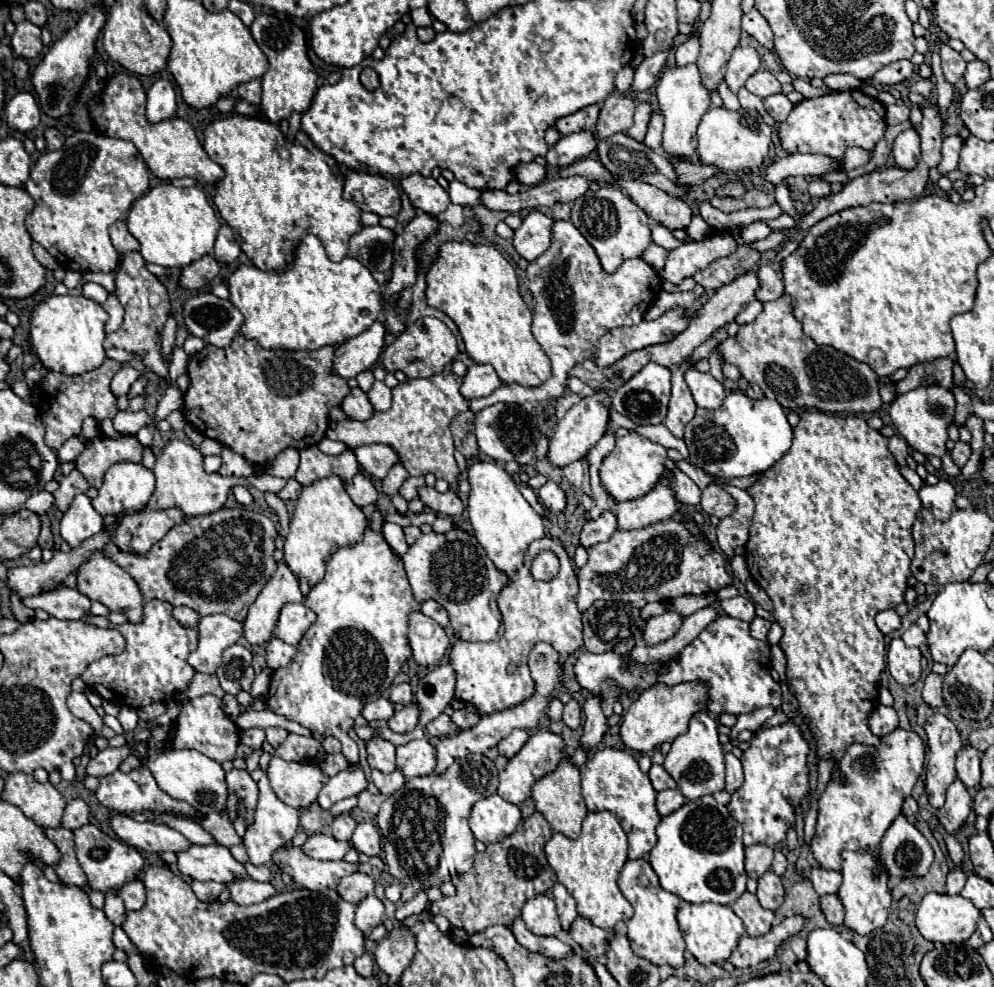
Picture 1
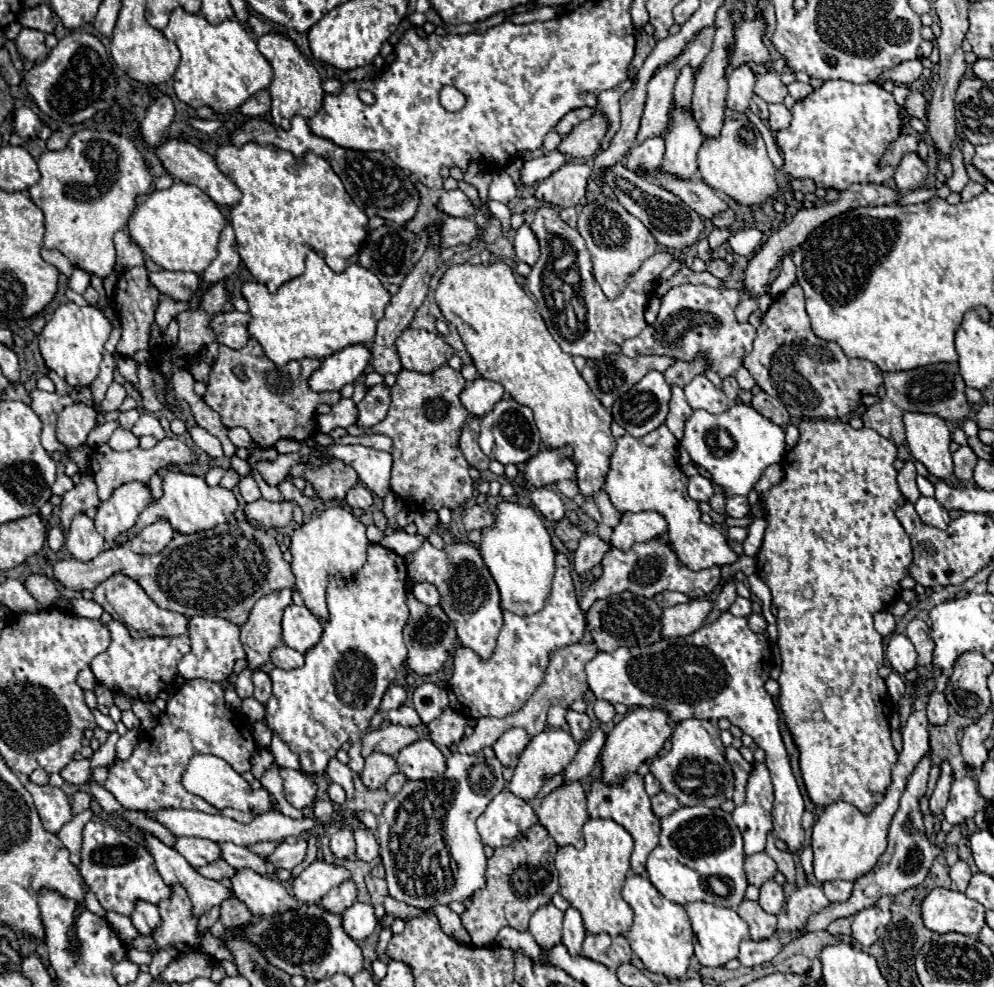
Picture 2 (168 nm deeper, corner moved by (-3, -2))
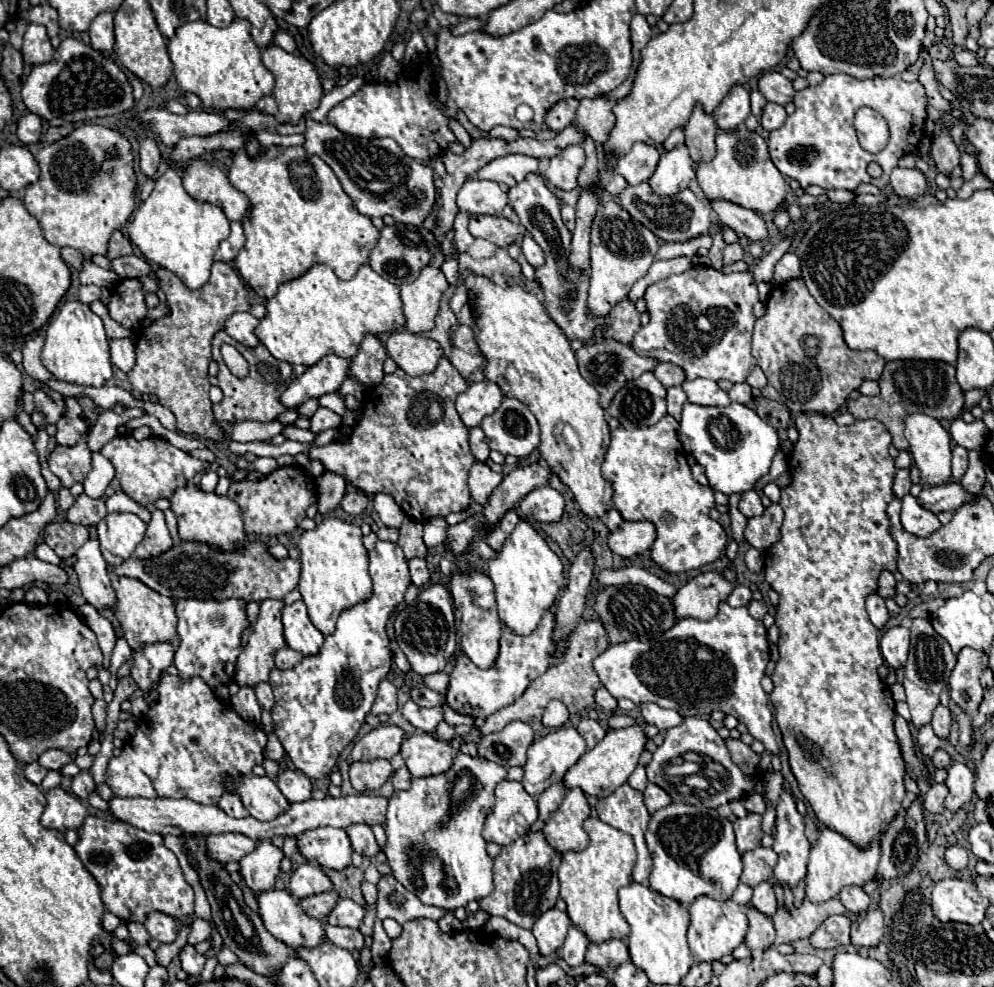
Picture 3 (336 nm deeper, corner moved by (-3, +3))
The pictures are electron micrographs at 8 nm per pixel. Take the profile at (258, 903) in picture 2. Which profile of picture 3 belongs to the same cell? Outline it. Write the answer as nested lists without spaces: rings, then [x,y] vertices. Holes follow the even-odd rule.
[[[270,890],[268,894],[260,894],[258,898],[258,904],[260,904],[260,916],[264,920],[264,926],[266,930],[282,940],[286,946],[290,948],[316,948],[324,942],[324,922],[322,920],[316,920],[316,918],[308,918],[304,914],[304,910],[300,910],[300,904],[298,900],[294,900],[286,890]]]

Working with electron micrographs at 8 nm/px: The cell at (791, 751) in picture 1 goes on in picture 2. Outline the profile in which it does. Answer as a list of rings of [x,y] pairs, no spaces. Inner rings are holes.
[[[754,763],[748,779],[744,805],[732,811],[734,823],[744,837],[744,853],[760,853],[766,847],[766,839],[772,833],[772,803],[774,787],[766,763]]]

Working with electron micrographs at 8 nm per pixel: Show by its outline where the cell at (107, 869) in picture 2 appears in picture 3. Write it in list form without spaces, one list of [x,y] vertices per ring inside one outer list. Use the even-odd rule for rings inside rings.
[[[88,816],[84,820],[84,826],[80,826],[80,830],[78,830],[78,836],[80,836],[80,840],[74,846],[74,850],[76,850],[78,858],[82,860],[82,864],[86,866],[86,870],[100,882],[104,904],[112,914],[124,918],[126,922],[140,922],[140,924],[152,912],[164,912],[172,918],[194,916],[194,890],[186,882],[176,854],[164,846],[164,840],[160,834],[136,830],[134,826],[128,826],[126,822]]]

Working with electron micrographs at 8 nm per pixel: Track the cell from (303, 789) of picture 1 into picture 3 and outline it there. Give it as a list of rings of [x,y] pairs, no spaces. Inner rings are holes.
[[[284,770],[278,776],[278,788],[288,798],[290,804],[304,802],[312,794],[312,782],[310,778],[300,770]]]

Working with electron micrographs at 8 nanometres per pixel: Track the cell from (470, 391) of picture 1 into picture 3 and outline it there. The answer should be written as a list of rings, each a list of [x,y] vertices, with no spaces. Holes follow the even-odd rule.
[[[482,380],[470,384],[468,390],[458,396],[456,410],[464,426],[474,428],[480,426],[480,422],[500,406],[500,402],[502,402],[500,388],[490,380]]]

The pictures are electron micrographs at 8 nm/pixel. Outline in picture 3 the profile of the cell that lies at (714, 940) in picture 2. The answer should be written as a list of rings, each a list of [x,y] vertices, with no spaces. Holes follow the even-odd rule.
[[[698,896],[694,902],[688,904],[690,910],[690,926],[688,926],[688,944],[696,960],[700,962],[714,962],[720,960],[724,954],[732,954],[744,942],[748,932],[748,918],[742,906],[732,900],[714,900],[710,896]]]

